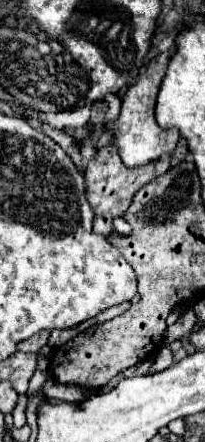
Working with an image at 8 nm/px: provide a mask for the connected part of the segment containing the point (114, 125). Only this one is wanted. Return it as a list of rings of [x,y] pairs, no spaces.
[[[170,51],[156,55],[144,69],[144,73],[138,77],[138,81],[134,85],[130,85],[130,89],[126,91],[124,99],[122,99],[122,111],[120,117],[116,121],[106,123],[108,129],[116,129],[116,145],[120,149],[120,157],[128,167],[138,167],[138,165],[146,165],[150,161],[160,159],[162,155],[172,155],[176,149],[176,143],[180,139],[178,129],[162,129],[156,125],[156,117],[154,117],[154,105],[156,105],[156,95],[160,89],[160,83],[166,75],[168,69],[168,61],[170,61]]]

